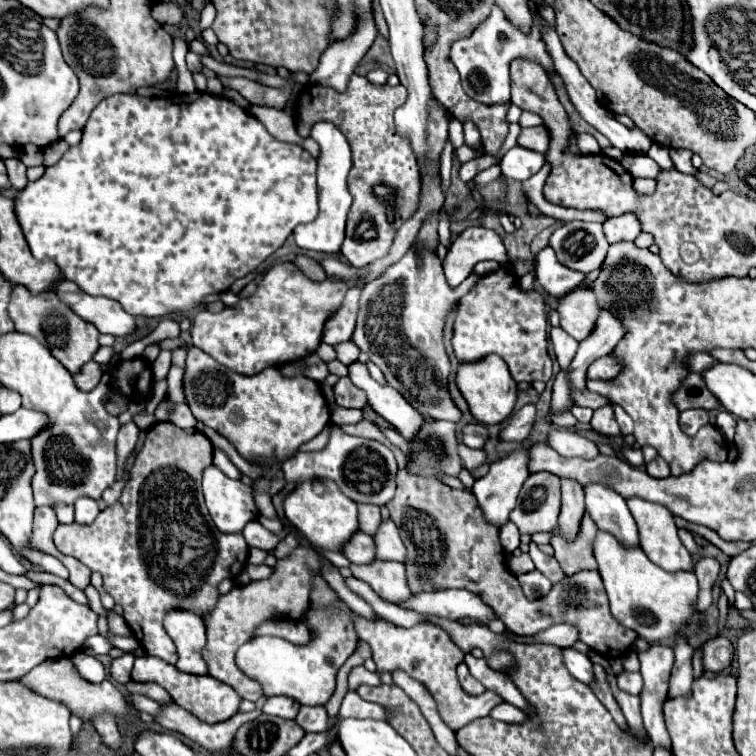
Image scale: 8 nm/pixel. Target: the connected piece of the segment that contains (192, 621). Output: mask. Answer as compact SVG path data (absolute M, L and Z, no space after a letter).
M170 610L164 616L166 634L178 648L176 668L186 674L206 674L206 662L202 660L202 648L206 642L204 620L188 610Z

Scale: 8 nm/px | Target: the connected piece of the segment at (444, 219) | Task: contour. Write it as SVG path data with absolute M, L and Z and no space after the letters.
M440 212L440 228L438 228L438 234L440 234L440 242L450 248L450 216L448 212Z

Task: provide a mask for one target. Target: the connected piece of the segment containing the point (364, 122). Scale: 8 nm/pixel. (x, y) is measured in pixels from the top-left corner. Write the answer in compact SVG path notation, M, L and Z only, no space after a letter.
M352 74L344 92L306 84L296 98L296 130L302 138L310 136L316 122L328 120L338 126L350 144L352 168L348 174L348 190L354 202L346 222L342 254L354 268L368 266L372 260L386 256L398 228L418 208L420 168L410 140L400 136L394 124L394 110L400 108L406 98L408 92L402 84L374 86L366 76L358 74Z

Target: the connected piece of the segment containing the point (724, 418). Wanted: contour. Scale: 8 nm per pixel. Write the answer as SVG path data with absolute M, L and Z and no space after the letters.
M722 410L716 417L715 426L728 443L732 443L735 435L736 420L726 410Z

